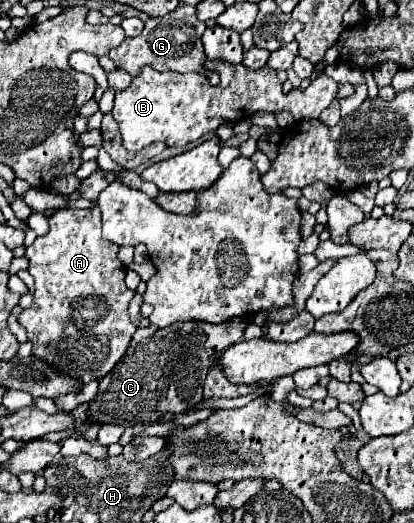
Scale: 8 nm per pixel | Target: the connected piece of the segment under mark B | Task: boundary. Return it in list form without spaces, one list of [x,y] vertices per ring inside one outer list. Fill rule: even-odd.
[[[206,61],[206,65],[222,73],[222,83],[210,85],[210,81],[200,73],[180,75],[168,71],[156,77],[154,69],[142,69],[138,79],[132,79],[128,89],[116,93],[112,115],[120,127],[126,149],[138,151],[154,141],[162,141],[168,147],[184,147],[218,129],[222,121],[240,121],[256,111],[288,111],[296,121],[316,119],[338,97],[338,83],[328,75],[312,79],[310,87],[304,91],[292,89],[284,95],[282,83],[270,67],[252,71],[244,65],[230,65],[224,61]]]

